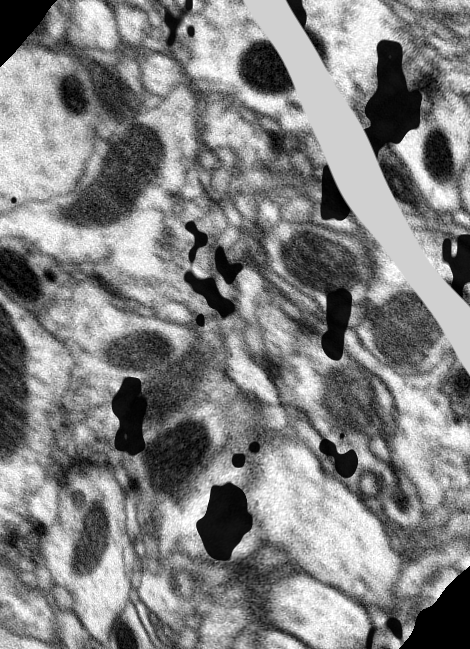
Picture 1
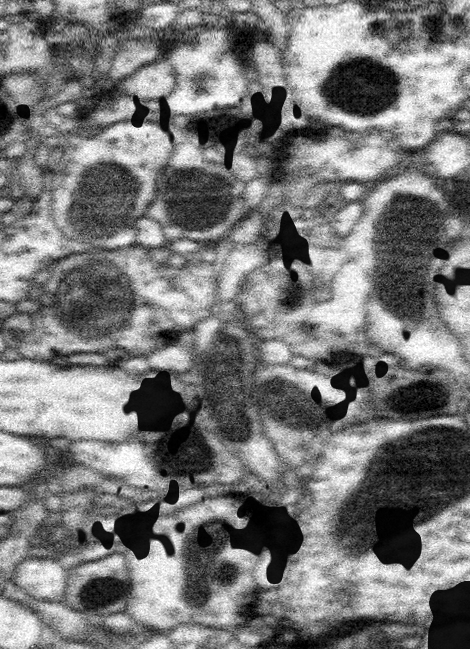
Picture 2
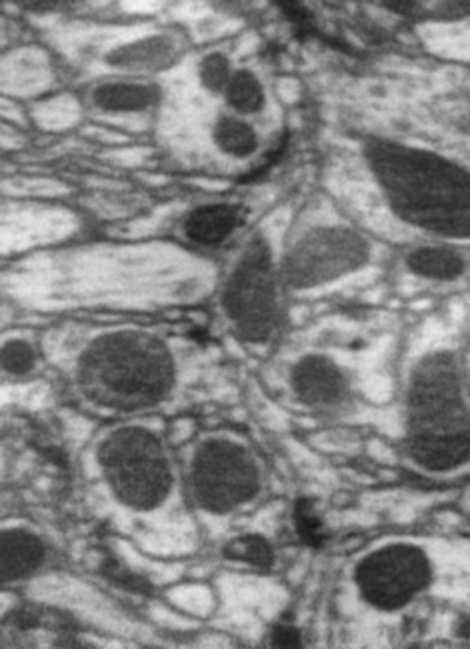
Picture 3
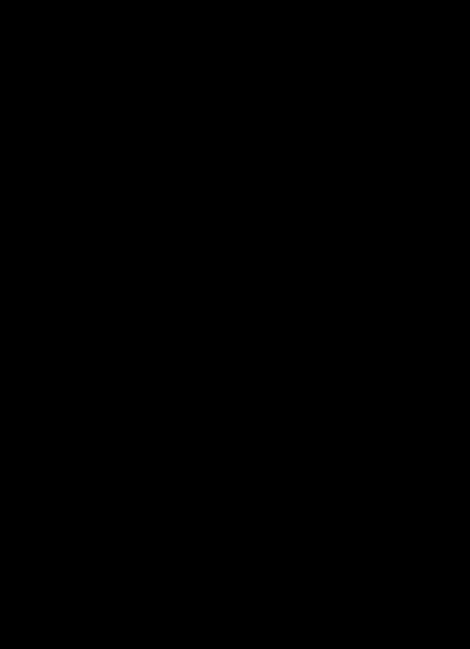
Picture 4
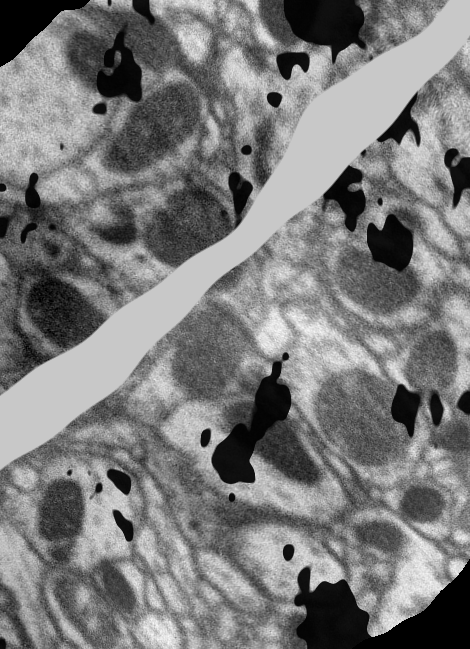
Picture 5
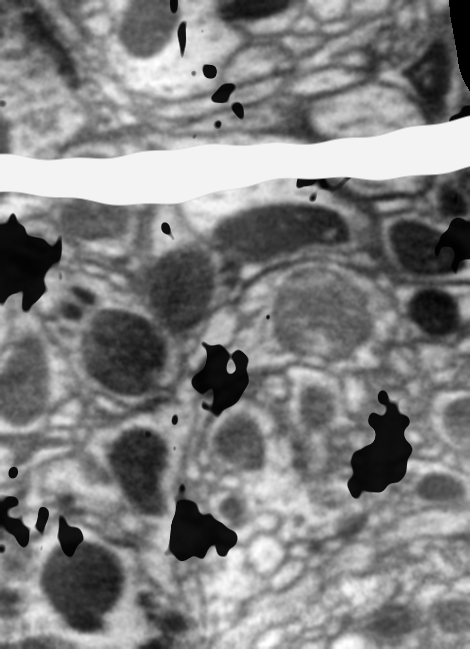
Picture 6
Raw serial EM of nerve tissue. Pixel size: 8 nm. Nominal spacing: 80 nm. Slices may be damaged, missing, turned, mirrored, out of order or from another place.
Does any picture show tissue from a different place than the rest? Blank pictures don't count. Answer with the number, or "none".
none

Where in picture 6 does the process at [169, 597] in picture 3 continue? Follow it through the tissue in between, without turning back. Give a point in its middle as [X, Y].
[267, 555]

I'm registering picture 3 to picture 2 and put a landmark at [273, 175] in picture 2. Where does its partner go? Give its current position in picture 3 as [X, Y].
[302, 498]

